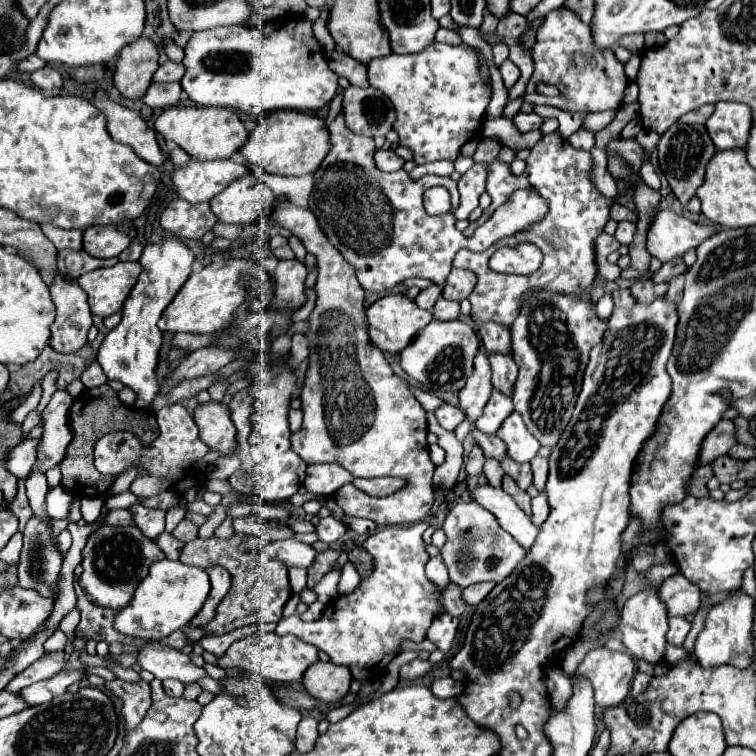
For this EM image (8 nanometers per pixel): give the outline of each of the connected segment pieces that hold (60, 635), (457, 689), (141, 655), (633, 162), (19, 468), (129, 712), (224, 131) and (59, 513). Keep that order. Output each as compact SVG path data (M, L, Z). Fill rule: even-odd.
M56 630L56 634L52 634L46 642L44 642L44 650L46 652L56 652L56 650L64 650L66 646L66 634L62 630Z
M440 678L432 682L432 694L436 694L436 698L456 698L462 692L462 686L454 684L450 678Z
M142 642L138 646L138 664L160 680L176 678L182 684L196 682L198 678L206 676L204 668L194 666L184 652L162 642Z
M614 140L608 144L608 150L618 152L636 172L640 170L642 160L644 160L644 152L636 140Z
M24 440L20 442L14 452L6 458L6 470L10 470L16 478L26 478L30 474L30 468L36 460L36 444L38 440Z
M120 678L104 684L108 692L122 700L122 714L126 720L126 732L134 730L140 720L146 716L150 706L150 686L144 680L138 682L124 682Z
M200 106L166 108L158 116L154 126L166 140L176 142L184 152L188 152L192 158L198 158L198 160L230 158L248 140L248 130L244 128L236 112L232 112L230 108L200 108Z
M56 486L48 492L46 496L46 506L48 506L48 514L56 520L66 520L68 512L70 512L70 494L62 490L62 486Z

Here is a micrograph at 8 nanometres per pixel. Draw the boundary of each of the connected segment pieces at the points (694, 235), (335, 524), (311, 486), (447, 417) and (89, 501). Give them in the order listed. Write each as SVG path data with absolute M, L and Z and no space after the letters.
M658 210L650 222L646 246L660 262L668 262L690 248L698 248L712 234L710 226L696 224L672 210Z
M328 516L328 518L320 520L320 524L316 526L316 534L318 534L320 542L332 544L332 542L340 540L346 534L346 528L338 520L334 520L332 516Z
M312 464L306 468L304 488L312 494L332 496L340 486L348 484L352 476L338 464Z
M442 402L442 404L436 408L434 416L436 416L436 420L440 422L440 426L444 426L444 428L450 430L450 432L464 420L462 410L456 408L456 406L452 406L452 404L448 404L448 402Z
M84 498L82 500L82 518L88 524L96 522L98 516L100 516L100 512L102 512L102 504L104 504L102 498Z

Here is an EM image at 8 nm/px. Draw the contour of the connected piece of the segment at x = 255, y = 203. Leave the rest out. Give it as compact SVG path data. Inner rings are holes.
M248 170L244 178L230 182L226 190L210 200L212 212L218 216L220 222L252 226L262 216L272 214L274 194L262 182L262 176L266 176L266 172Z

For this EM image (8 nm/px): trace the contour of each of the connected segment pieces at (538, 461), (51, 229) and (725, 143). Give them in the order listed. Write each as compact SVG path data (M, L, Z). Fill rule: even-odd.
M536 456L532 462L532 472L534 472L534 486L544 492L544 484L546 484L546 476L548 476L548 460L546 458L540 458Z
M42 226L44 236L58 248L72 248L80 250L82 248L82 230L60 230L58 226Z
M718 102L714 114L706 122L706 128L718 150L746 148L752 128L752 112L744 104Z

